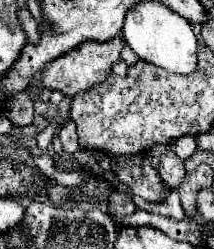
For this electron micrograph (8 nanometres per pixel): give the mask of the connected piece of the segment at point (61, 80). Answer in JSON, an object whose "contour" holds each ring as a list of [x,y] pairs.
{"contour":[[[112,38],[108,42],[96,42],[96,40],[86,40],[80,46],[76,46],[74,50],[62,54],[60,58],[52,60],[46,70],[44,70],[44,78],[42,84],[50,90],[60,90],[68,96],[68,92],[86,92],[90,88],[94,88],[96,84],[102,84],[110,72],[112,72],[112,64],[122,60],[120,52],[126,48],[126,40],[124,38]]]}

